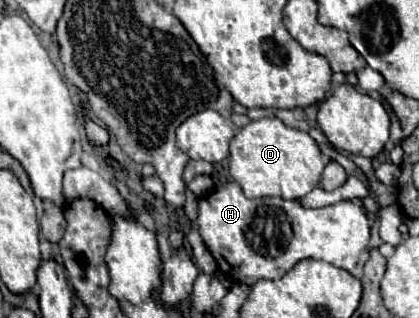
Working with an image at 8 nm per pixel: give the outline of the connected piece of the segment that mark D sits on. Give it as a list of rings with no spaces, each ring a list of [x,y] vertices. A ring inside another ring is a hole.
[[[278,117],[250,121],[230,141],[230,175],[246,197],[302,199],[318,185],[322,169],[318,143],[308,133],[284,125]]]

